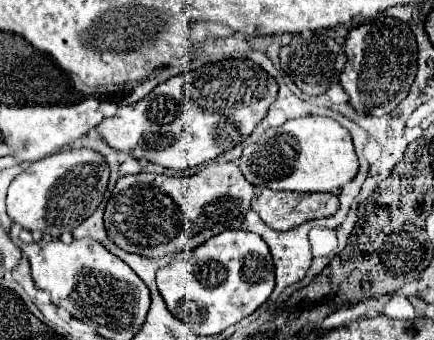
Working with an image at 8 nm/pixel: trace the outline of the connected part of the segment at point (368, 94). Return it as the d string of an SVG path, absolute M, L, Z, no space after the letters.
M381 16L373 22L353 28L345 40L345 56L347 56L347 64L341 72L341 86L347 92L349 104L355 110L365 112L369 116L385 116L389 114L389 110L397 108L405 100L417 72L417 42L411 28L405 22Z

